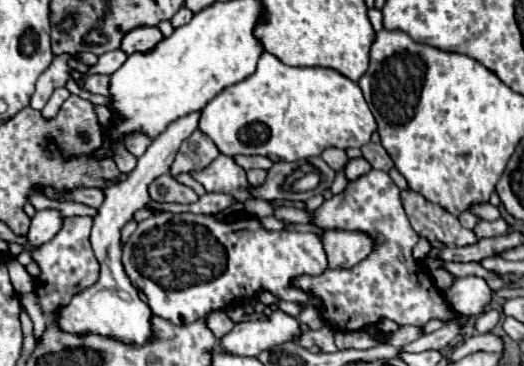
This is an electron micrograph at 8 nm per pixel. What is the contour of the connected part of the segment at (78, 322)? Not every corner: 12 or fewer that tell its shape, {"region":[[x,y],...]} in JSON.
{"region":[[193,112],[101,188],[91,246],[99,280],[57,314],[65,332],[151,338],[151,308],[123,270],[119,232],[197,130]]}

